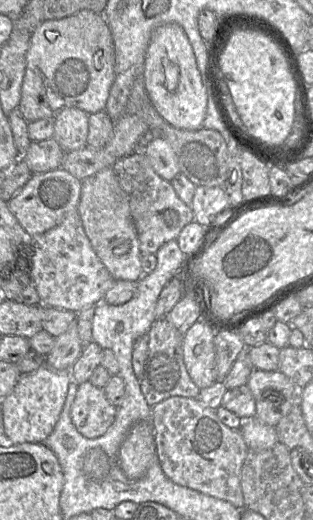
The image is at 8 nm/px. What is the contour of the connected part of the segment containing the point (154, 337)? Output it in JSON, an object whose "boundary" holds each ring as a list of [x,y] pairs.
{"boundary":[[[165,317],[155,319],[148,332],[148,357],[140,379],[142,393],[150,407],[172,397],[197,398],[200,388],[192,381],[183,359],[183,336]]]}

